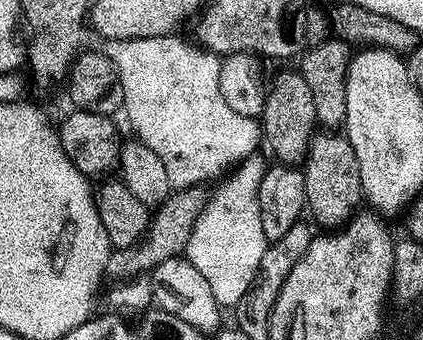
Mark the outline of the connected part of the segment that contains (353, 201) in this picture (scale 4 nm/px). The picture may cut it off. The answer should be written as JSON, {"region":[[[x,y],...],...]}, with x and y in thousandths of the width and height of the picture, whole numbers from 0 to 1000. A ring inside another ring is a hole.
{"region":[[[752,385],[728,429],[716,488],[719,576],[726,618],[766,674],[799,674],[839,629],[856,591],[853,515],[846,474],[816,394]],[[804,394],[804,397],[799,397]]]}

